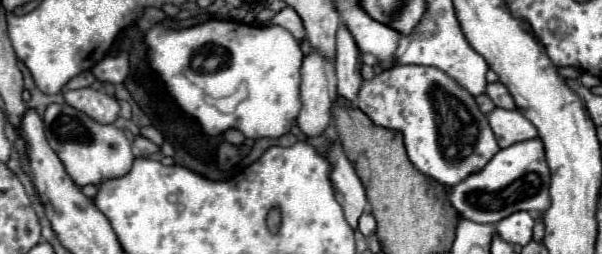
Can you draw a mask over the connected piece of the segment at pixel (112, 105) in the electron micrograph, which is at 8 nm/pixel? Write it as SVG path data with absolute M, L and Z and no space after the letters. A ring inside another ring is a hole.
M81 88L81 90L67 90L65 92L65 102L73 106L75 110L87 114L89 118L101 122L101 124L111 124L119 116L119 104L113 96L99 92L95 88Z

